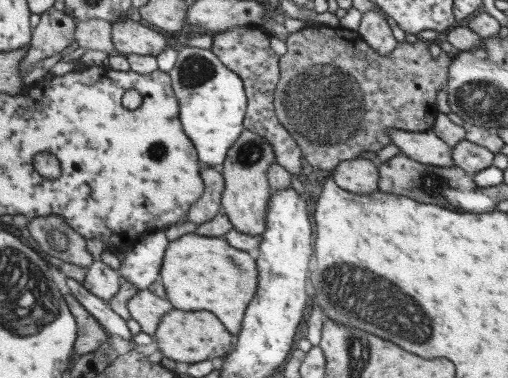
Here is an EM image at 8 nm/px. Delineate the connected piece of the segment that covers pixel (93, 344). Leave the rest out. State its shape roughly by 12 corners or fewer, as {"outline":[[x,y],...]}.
{"outline":[[63,298],[76,322],[76,357],[108,341],[107,333],[77,299]]}

